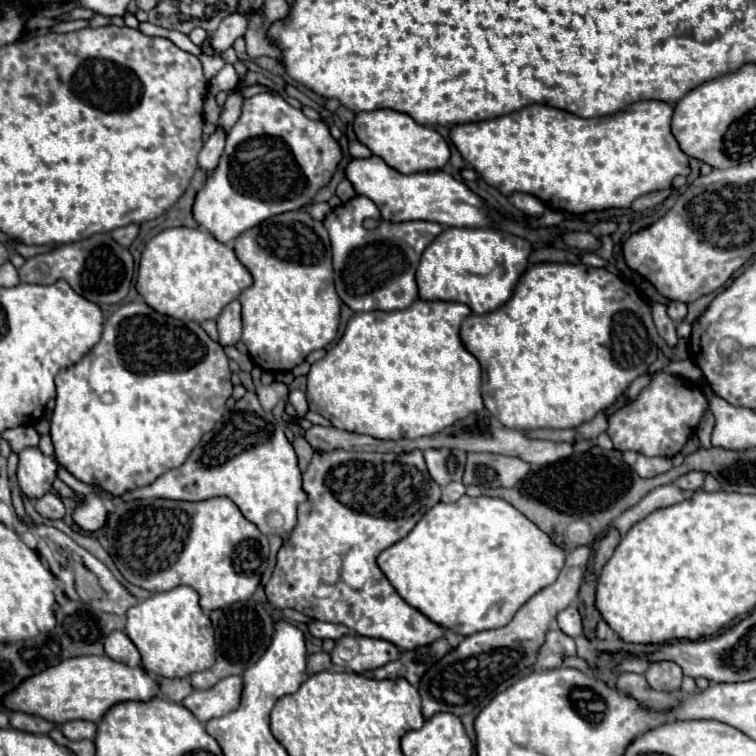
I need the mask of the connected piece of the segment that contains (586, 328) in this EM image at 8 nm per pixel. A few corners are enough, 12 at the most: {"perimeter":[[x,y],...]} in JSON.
{"perimeter":[[538,263],[468,315],[486,409],[594,419],[658,353],[638,291]]}

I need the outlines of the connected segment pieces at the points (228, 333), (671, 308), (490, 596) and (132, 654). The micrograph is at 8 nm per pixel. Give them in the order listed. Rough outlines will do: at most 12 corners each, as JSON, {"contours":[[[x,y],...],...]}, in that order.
{"contours":[[[240,301],[218,317],[222,345],[236,345],[242,335]],[[668,303],[668,317],[674,323],[686,317],[686,305]],[[496,497],[436,503],[378,555],[430,621],[504,627],[564,553]],[[122,631],[104,639],[104,651],[114,661],[140,667],[136,645]]]}

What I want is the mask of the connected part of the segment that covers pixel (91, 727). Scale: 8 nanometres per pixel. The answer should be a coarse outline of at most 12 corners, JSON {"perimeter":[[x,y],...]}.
{"perimeter":[[68,721],[60,731],[70,741],[94,739],[96,723]]}

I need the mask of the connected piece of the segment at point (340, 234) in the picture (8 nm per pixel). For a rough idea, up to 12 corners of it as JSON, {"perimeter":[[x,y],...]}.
{"perimeter":[[362,195],[324,219],[352,311],[406,309],[432,221],[378,221]]}

